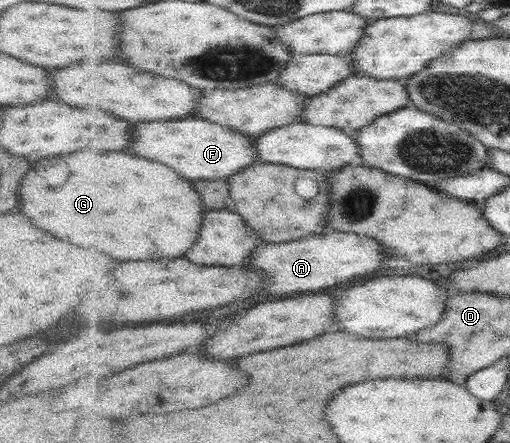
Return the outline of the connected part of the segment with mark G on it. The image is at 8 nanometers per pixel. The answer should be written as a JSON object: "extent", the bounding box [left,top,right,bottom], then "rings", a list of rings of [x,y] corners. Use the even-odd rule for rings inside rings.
{"extent":[20,150,204,260],"rings":[[[82,150],[82,152],[72,152],[66,156],[56,156],[50,162],[38,162],[34,170],[30,170],[24,180],[20,182],[20,212],[26,214],[30,220],[36,222],[44,232],[64,238],[70,244],[82,246],[82,248],[102,248],[106,254],[110,254],[116,260],[162,260],[162,258],[180,258],[196,244],[200,230],[203,230],[204,206],[203,200],[192,181],[182,176],[175,168],[167,164],[160,164],[148,158],[132,156],[126,152],[102,152],[102,150]]]}

